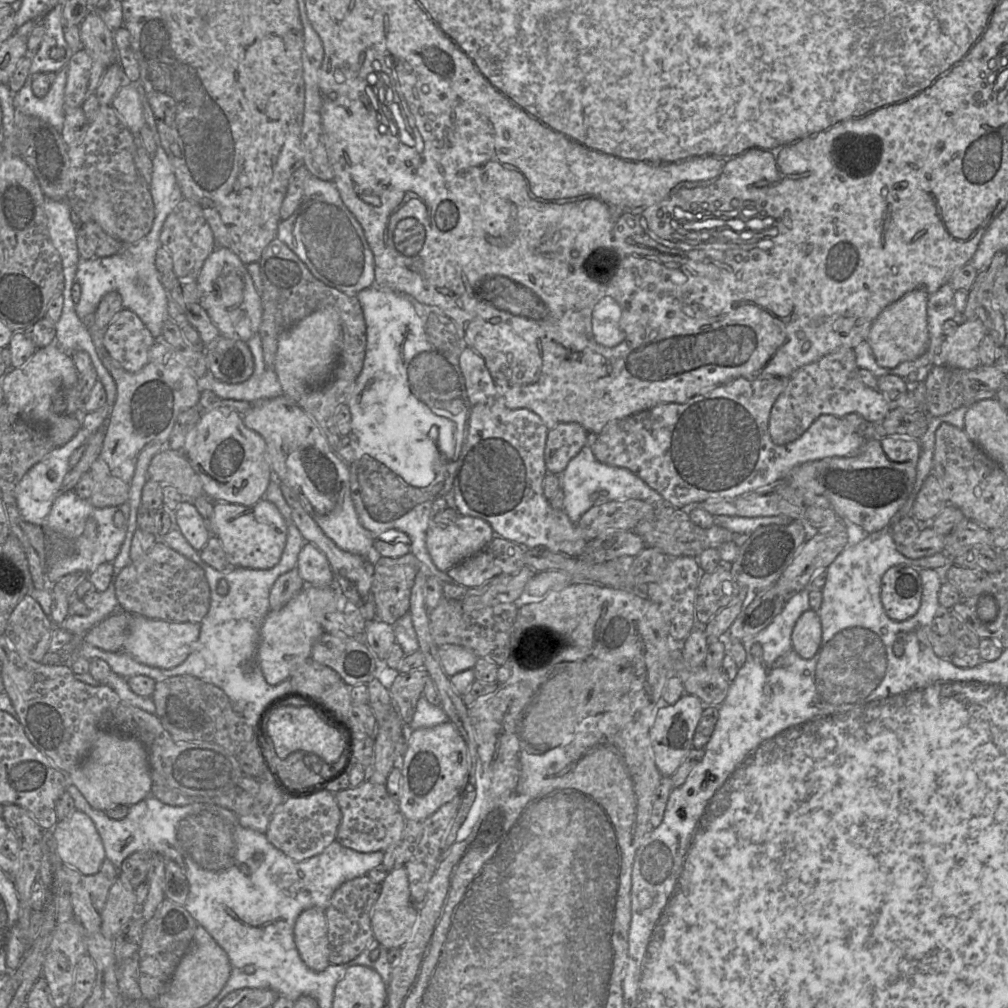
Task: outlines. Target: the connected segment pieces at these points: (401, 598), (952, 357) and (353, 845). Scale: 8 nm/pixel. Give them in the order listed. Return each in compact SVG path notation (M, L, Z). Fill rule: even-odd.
M411 553L399 558L374 557L371 592L376 618L393 626L409 612L411 590L421 562Z
M977 318L962 320L956 330L944 337L938 361L950 367L971 370L980 365L978 346L987 332Z
M366 780L357 788L348 788L334 794L341 811L336 842L362 853L385 852L400 843L407 820L397 802L388 794L385 785Z

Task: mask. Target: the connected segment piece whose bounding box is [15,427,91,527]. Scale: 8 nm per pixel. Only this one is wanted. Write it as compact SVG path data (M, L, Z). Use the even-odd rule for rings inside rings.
M84 427L65 445L53 448L42 460L36 463L19 481L15 497L22 518L31 524L45 526L54 500L60 493L65 475L69 471L69 460L72 453L85 443L91 434Z

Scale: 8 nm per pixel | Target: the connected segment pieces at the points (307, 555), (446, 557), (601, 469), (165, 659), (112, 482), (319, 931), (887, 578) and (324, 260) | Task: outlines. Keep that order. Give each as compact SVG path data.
M305 543L302 547L296 570L306 586L334 587L334 578L327 558L310 543Z
M459 516L451 522L432 523L427 531L426 548L435 567L447 572L479 552L494 536L486 521Z
M589 445L570 460L560 475L560 490L564 494L563 511L573 523L577 523L581 516L591 507L613 500L638 499L652 505L666 505L661 495L649 487L643 480L631 471L600 463Z
M131 614L129 632L123 650L138 662L161 669L171 669L186 660L200 634L200 623L167 622Z
M99 457L89 470L93 489L89 502L96 508L115 507L128 502L130 485L113 476L107 464Z
M304 910L295 922L294 940L300 957L308 968L320 972L330 965L324 910Z
M908 565L889 568L881 580L881 603L887 616L905 621L914 616L923 594L919 571Z
M309 175L301 201L287 219L280 221L277 238L285 243L317 279L350 295L375 284L373 252L364 230L343 203L332 181Z

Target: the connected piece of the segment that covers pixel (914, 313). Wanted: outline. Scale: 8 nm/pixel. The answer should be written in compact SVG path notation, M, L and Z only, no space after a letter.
M924 289L913 290L886 306L873 322L866 342L870 345L877 364L895 368L900 363L921 356L928 348L927 302L929 294Z

